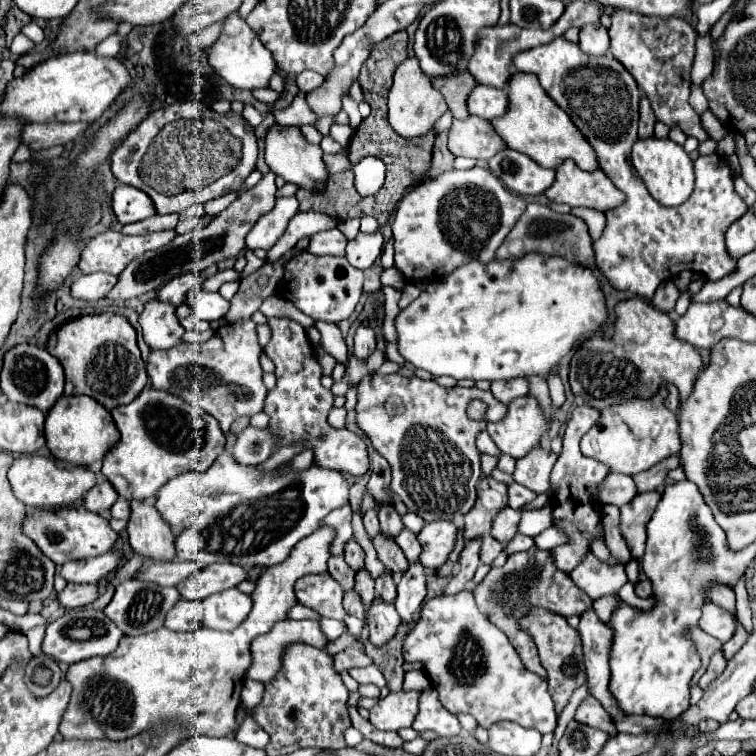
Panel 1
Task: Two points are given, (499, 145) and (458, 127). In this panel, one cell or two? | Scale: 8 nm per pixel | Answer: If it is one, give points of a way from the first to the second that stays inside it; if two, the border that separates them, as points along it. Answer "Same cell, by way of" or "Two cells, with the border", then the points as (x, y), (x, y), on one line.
Same cell, by way of (479, 137)

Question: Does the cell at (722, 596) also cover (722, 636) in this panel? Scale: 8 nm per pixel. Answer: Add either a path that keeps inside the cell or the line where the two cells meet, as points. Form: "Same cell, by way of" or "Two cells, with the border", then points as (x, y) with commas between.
Two cells, with the border (706, 601), (715, 603), (718, 607), (722, 607), (722, 609), (728, 611), (729, 614), (736, 616)

